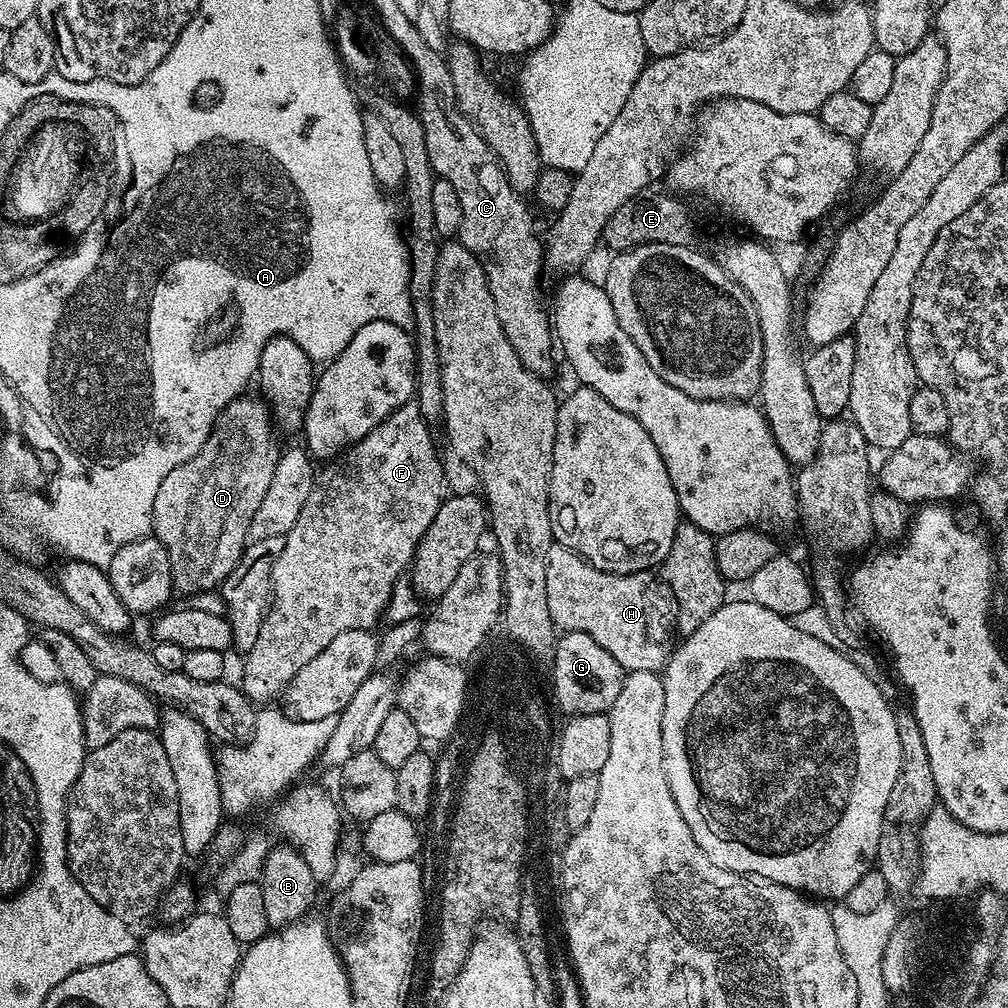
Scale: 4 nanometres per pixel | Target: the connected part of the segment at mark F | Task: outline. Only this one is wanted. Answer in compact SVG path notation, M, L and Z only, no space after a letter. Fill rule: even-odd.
M409 402L400 407L396 412L390 413L386 419L366 438L362 438L358 443L353 444L339 458L333 459L327 466L321 467L318 472L318 479L314 485L315 491L310 498L306 498L306 506L302 506L302 514L298 514L298 522L288 531L284 537L284 549L282 554L274 562L272 571L272 599L270 607L264 621L262 630L258 630L258 642L243 657L244 660L244 682L242 689L248 699L257 705L264 706L283 693L284 688L306 666L306 662L311 662L317 654L322 654L338 634L346 634L346 630L369 630L375 629L375 624L382 620L391 600L396 581L405 575L406 569L411 565L413 556L416 555L416 547L422 538L422 534L434 522L434 514L438 514L441 500L445 499L444 492L444 464L440 461L440 456L436 453L436 440L432 437L429 421L425 420L420 413L420 408L415 402Z

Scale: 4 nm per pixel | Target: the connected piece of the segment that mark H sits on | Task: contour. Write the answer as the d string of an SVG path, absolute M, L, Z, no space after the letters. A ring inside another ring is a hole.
M554 544L547 554L546 606L550 606L550 618L557 629L564 632L590 634L628 672L659 673L667 665L674 651L674 629L676 626L676 599L668 585L652 577L651 571L618 574L603 572L588 563L572 549Z

